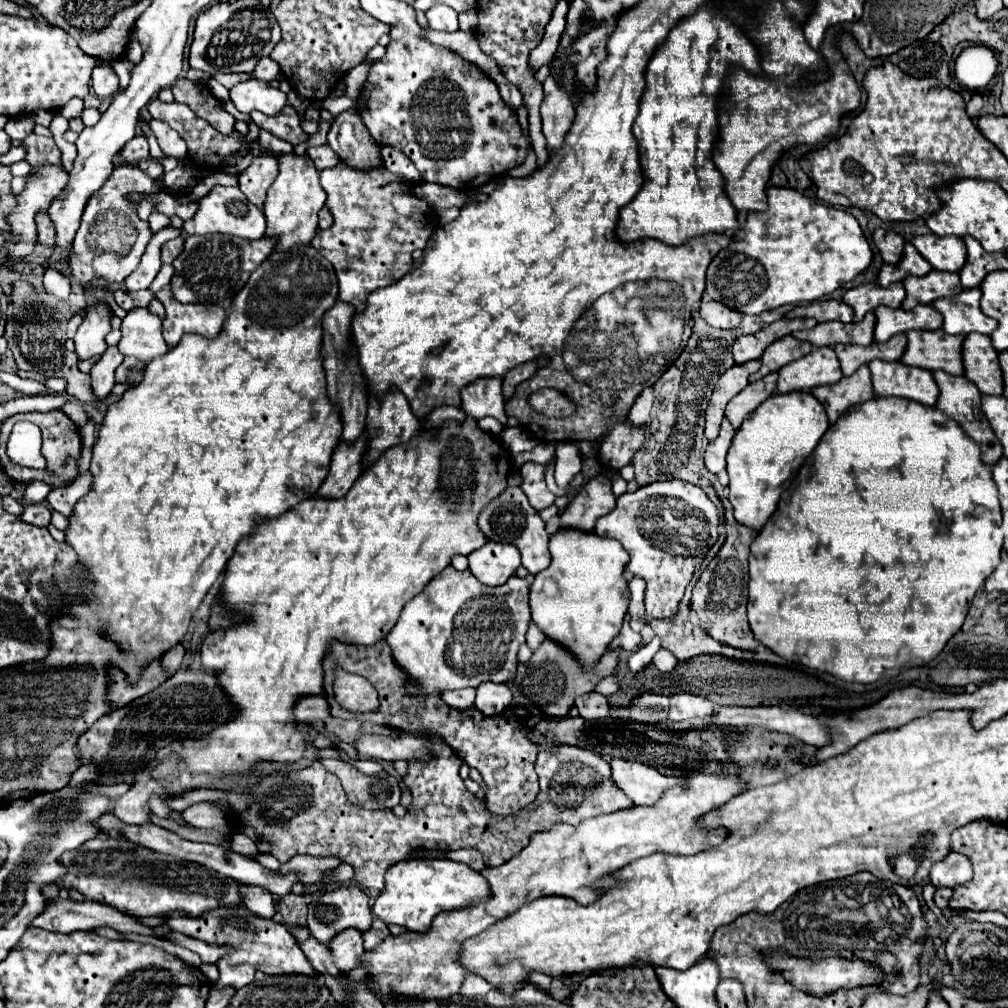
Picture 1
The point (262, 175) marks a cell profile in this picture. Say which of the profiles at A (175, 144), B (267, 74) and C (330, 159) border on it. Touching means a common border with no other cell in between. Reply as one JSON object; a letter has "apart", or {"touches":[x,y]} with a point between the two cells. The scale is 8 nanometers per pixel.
{"A":"apart","B":"apart","C":"apart"}

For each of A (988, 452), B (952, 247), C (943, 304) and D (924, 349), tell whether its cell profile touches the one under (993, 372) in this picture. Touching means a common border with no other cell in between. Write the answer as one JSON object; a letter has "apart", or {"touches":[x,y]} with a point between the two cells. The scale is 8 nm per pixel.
{"A":{"touches":[973,383]},"B":"apart","C":{"touches":[978,332]},"D":{"touches":[962,357]}}

